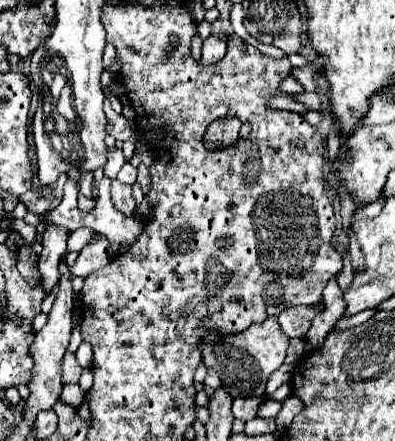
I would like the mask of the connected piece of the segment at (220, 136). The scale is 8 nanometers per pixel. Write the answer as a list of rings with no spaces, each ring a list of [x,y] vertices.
[[[221,119],[211,123],[207,135],[205,135],[205,147],[207,149],[223,149],[227,145],[233,145],[239,135],[239,119]]]

